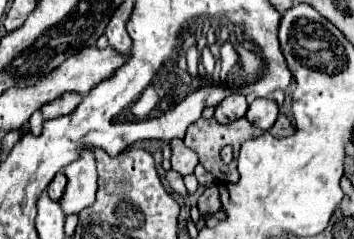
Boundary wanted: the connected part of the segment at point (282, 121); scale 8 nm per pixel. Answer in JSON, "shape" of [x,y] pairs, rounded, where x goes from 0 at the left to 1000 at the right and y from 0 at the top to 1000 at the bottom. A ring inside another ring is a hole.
{"shape":[[[785,485],[780,519],[757,552],[768,552],[768,569],[814,569],[814,561],[831,552],[831,536],[825,536],[825,519],[808,485]]]}

